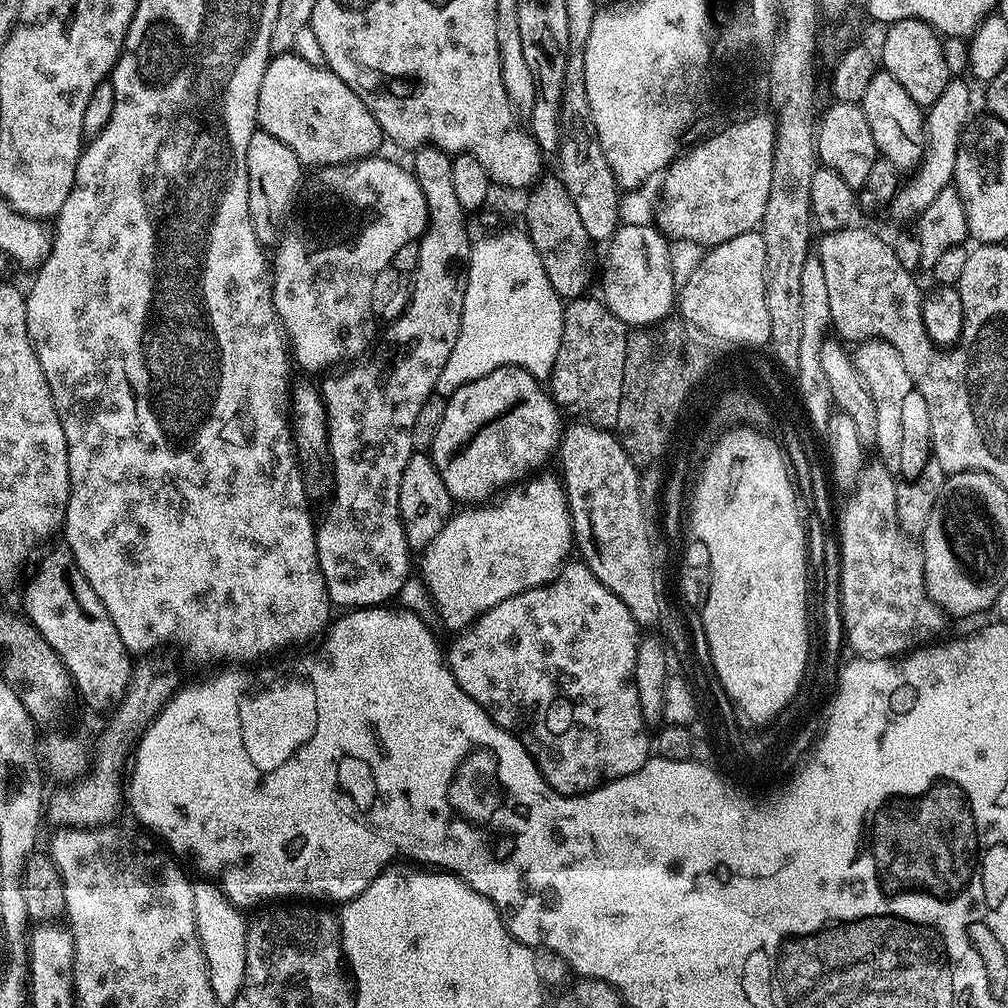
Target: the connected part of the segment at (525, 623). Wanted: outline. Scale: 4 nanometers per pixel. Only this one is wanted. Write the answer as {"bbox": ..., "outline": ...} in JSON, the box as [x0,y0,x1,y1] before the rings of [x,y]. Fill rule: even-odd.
{"bbox":[446,562,650,796],"outline":[[[583,562],[572,563],[565,563],[550,583],[531,588],[522,594],[514,594],[514,598],[506,598],[506,602],[498,602],[498,606],[483,612],[474,623],[457,635],[460,637],[449,648],[447,645],[446,663],[458,686],[462,686],[462,690],[466,690],[466,694],[470,694],[470,698],[474,698],[474,702],[478,702],[478,706],[486,710],[488,717],[498,727],[506,729],[522,742],[522,746],[538,766],[542,778],[555,792],[560,792],[563,796],[584,796],[610,780],[626,778],[626,774],[637,772],[650,758],[650,732],[642,718],[638,690],[632,680],[634,662],[642,639],[641,629],[630,610],[626,610],[626,606],[622,606],[622,602],[618,602],[618,598],[614,598],[614,594],[610,594],[610,590],[606,590],[602,582],[598,582],[598,578],[594,578],[594,574]]]}

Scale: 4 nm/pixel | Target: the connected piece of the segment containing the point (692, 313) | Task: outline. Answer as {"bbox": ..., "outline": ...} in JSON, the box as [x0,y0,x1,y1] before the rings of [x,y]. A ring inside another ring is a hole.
{"bbox":[678,231,768,341],"outline":[[[759,231],[738,234],[738,238],[730,238],[730,242],[709,247],[708,252],[696,264],[696,269],[688,276],[688,281],[678,288],[678,312],[685,316],[689,325],[703,325],[711,329],[717,336],[728,337],[728,340],[761,341],[768,335],[768,314],[766,290],[768,289],[768,259],[766,258],[766,242]]]}

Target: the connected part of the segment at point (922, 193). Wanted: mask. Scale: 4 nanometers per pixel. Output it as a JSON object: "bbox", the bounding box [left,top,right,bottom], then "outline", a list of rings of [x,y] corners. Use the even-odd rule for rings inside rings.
{"bbox":[890,78,973,221],"outline":[[[964,78],[949,80],[946,90],[942,90],[942,98],[938,98],[938,102],[934,102],[931,108],[927,109],[926,131],[928,143],[924,159],[918,166],[914,182],[910,184],[901,183],[890,205],[890,212],[893,212],[900,220],[910,219],[911,221],[918,217],[920,212],[926,210],[930,202],[942,193],[944,187],[953,183],[954,158],[958,158],[960,135],[973,115],[972,92],[968,89],[966,80]]]}

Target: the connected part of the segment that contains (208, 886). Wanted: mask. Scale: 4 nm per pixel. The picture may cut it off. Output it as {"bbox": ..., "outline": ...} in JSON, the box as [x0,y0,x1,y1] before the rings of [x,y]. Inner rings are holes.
{"bbox":[192,882,248,1006],"outline":[[[196,882],[192,886],[196,933],[206,958],[210,986],[214,986],[214,998],[218,998],[218,1002],[222,1006],[231,1006],[234,998],[240,992],[246,970],[246,934],[248,933],[246,916],[224,895],[223,888],[212,882],[200,883],[204,884]]]}

